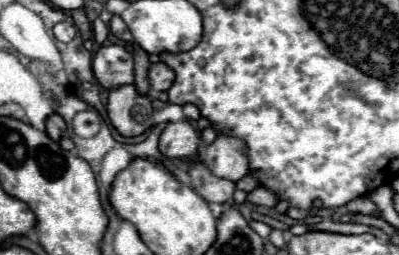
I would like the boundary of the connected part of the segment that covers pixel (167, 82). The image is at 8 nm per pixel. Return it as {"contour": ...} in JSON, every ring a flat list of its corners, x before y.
{"contour":[[163,62,151,64,149,68,149,84,153,90,169,90,169,86,173,84,173,70,169,70,169,66,165,66]]}

